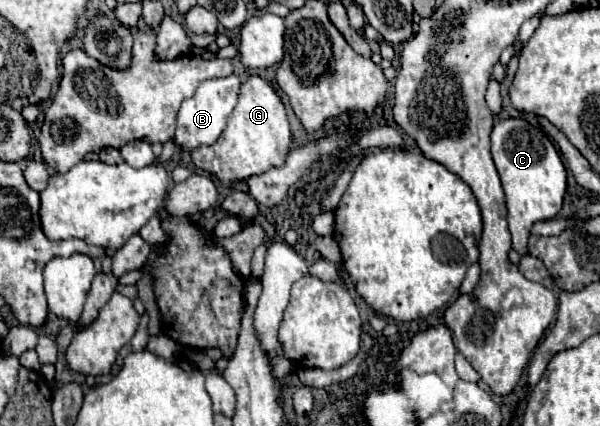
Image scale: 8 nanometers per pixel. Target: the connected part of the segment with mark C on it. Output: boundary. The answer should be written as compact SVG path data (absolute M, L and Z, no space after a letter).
M508 118L494 124L492 158L506 194L512 248L524 256L532 224L538 220L552 220L562 210L566 194L566 168L548 134L524 118Z

